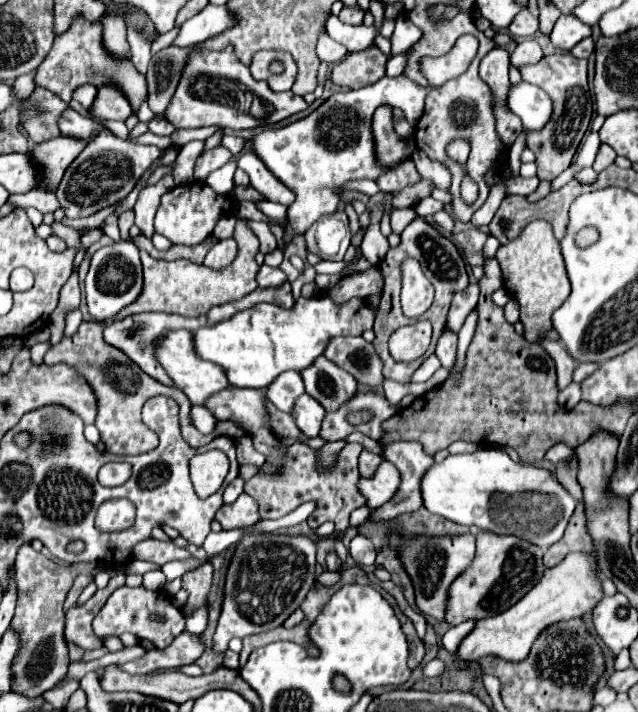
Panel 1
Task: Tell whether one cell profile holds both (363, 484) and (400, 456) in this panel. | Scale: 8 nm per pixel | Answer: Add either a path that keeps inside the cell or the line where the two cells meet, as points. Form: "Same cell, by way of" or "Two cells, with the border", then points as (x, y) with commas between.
Two cells, with the border (372, 511), (382, 507), (384, 503), (392, 499), (400, 486), (400, 472), (393, 463), (384, 460)

